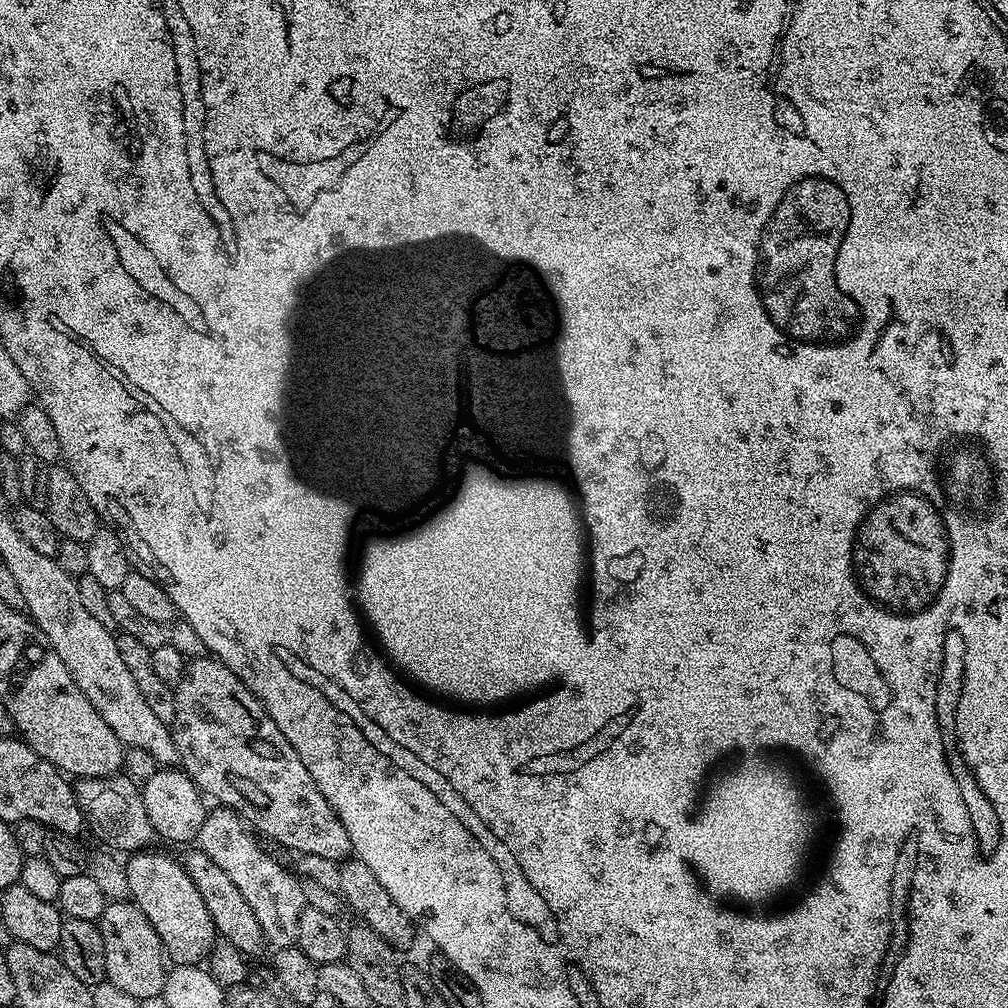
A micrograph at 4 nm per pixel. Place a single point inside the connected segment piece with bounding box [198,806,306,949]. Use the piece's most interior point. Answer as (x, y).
(274, 894)

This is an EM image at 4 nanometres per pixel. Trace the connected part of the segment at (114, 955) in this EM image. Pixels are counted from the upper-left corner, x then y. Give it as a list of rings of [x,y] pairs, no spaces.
[[[113,899],[104,907],[98,921],[102,942],[106,946],[106,980],[118,986],[118,990],[126,990],[126,994],[135,1000],[142,1001],[163,993],[166,953],[146,914],[142,914],[137,904],[124,900]]]

